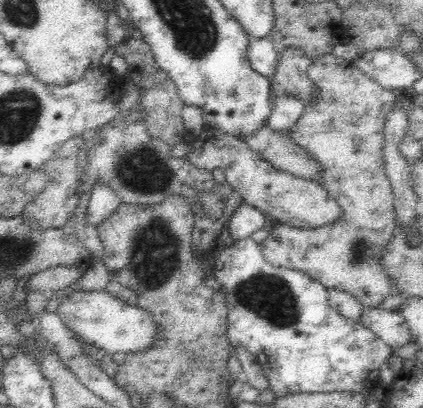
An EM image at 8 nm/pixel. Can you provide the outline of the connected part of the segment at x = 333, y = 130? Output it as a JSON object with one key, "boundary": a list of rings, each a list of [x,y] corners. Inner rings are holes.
{"boundary":[[[324,55],[314,60],[307,75],[316,87],[316,96],[305,106],[300,119],[290,130],[289,138],[304,149],[311,160],[321,165],[321,182],[318,184],[340,206],[340,218],[318,228],[298,228],[284,222],[269,222],[268,236],[264,242],[259,242],[260,248],[270,264],[303,271],[327,289],[337,288],[351,294],[364,308],[378,307],[384,298],[395,292],[394,281],[382,265],[383,250],[391,243],[397,226],[393,189],[386,177],[383,160],[383,130],[388,113],[397,106],[398,99],[392,90],[380,86],[354,65],[324,64]]]}

